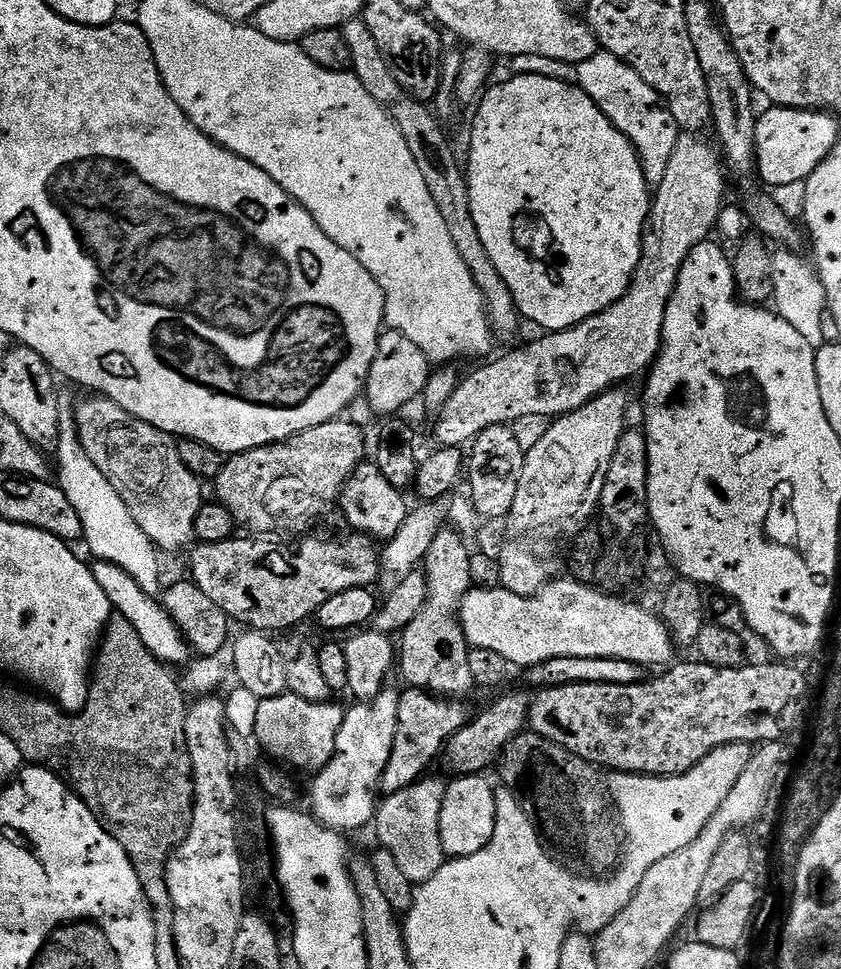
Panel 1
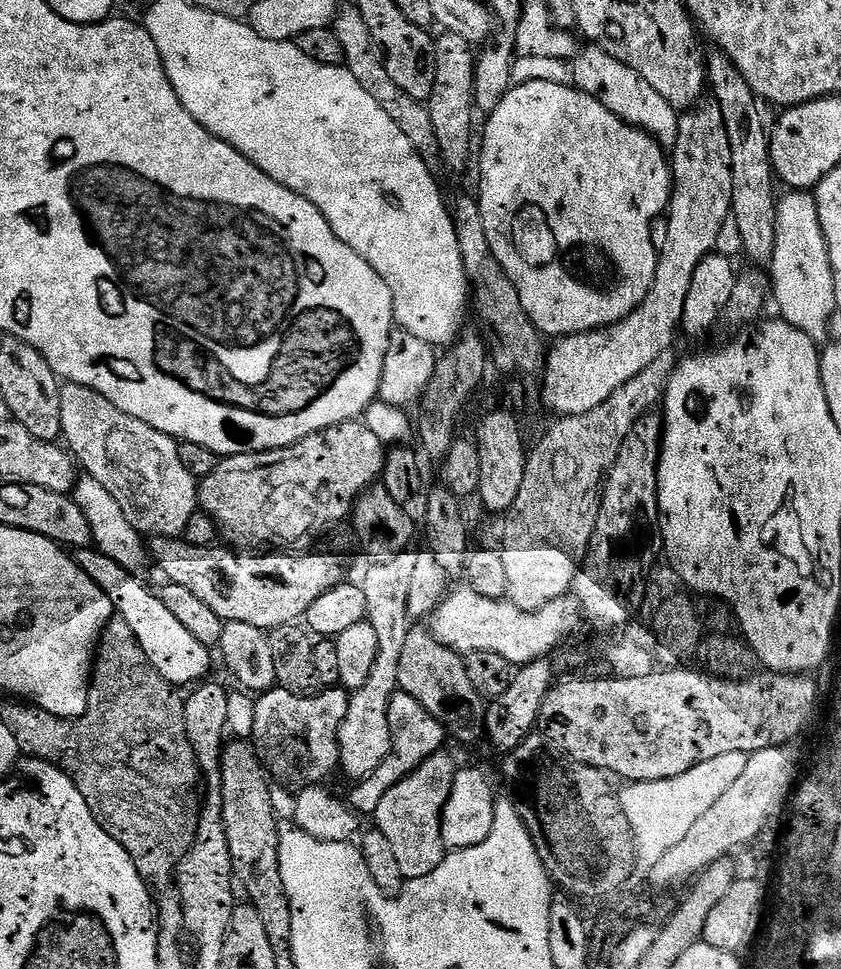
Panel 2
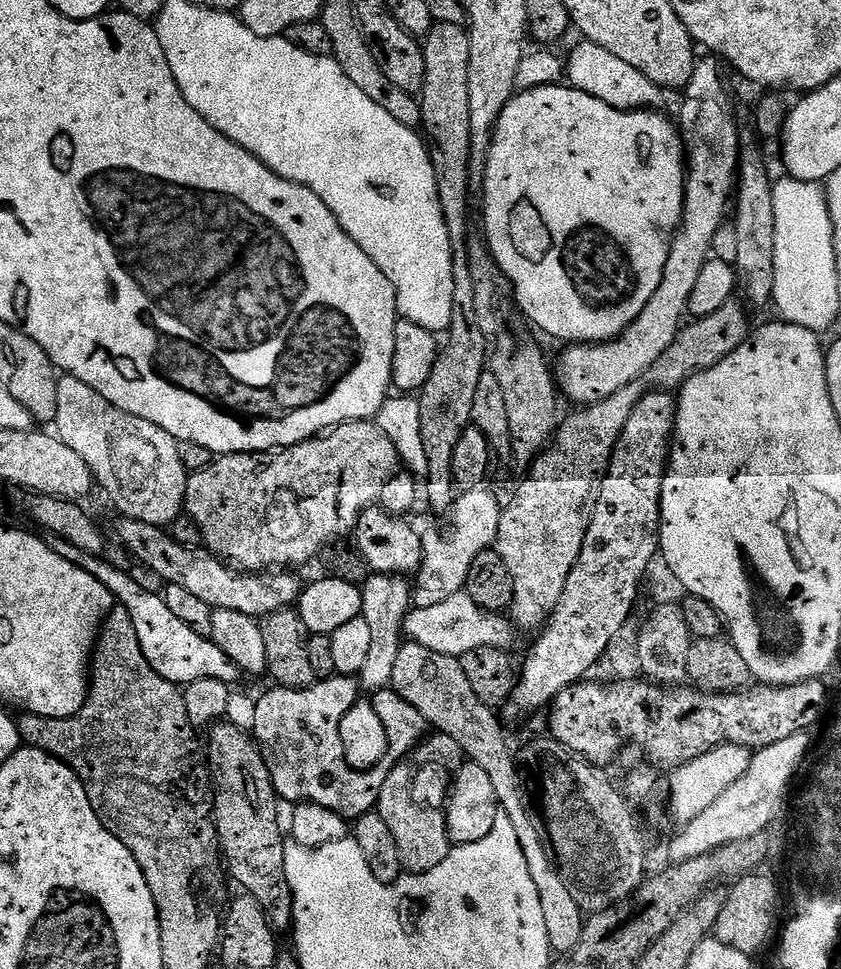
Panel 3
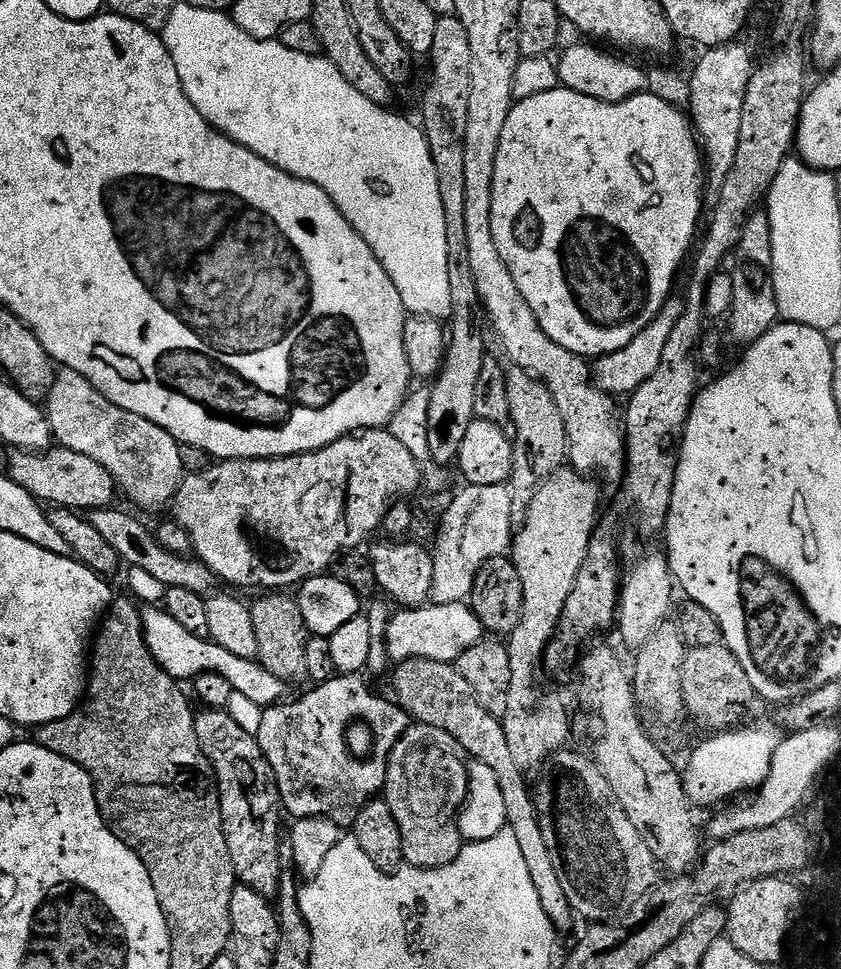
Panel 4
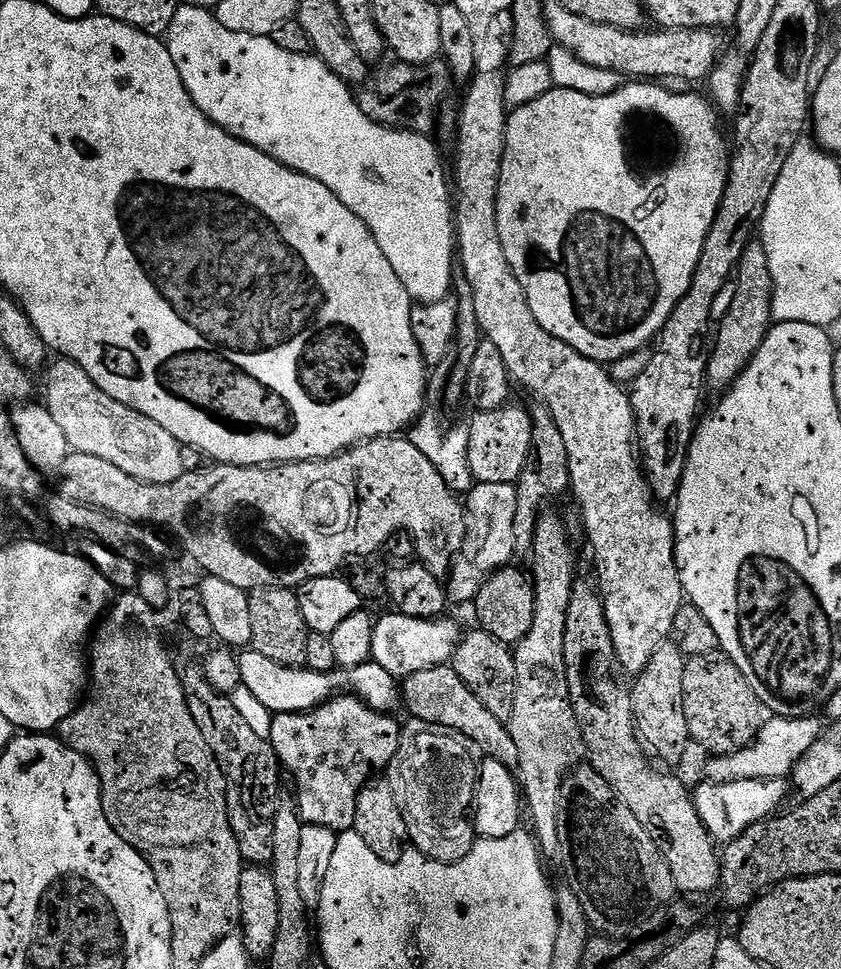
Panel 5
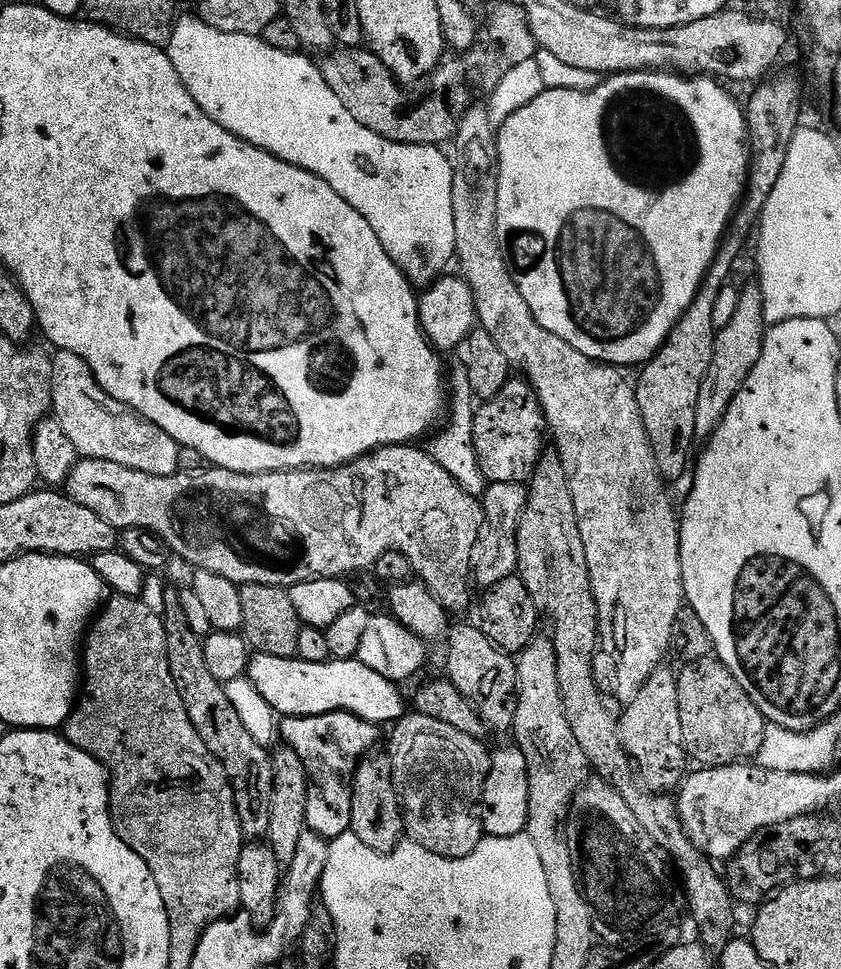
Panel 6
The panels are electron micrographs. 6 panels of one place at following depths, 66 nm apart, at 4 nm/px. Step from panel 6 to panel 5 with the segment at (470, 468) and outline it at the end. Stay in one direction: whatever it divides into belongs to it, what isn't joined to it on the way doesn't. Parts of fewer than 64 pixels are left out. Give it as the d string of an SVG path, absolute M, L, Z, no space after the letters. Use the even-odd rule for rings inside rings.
M455 353L447 355L446 358L436 364L429 373L428 389L425 392L425 410L413 421L408 432L408 439L416 446L430 462L434 463L434 468L442 474L443 480L450 486L452 492L466 494L471 491L473 478L469 468L469 430L467 423L452 427L449 431L440 414L438 407L441 406L448 388L451 389L453 371L458 367L458 358Z

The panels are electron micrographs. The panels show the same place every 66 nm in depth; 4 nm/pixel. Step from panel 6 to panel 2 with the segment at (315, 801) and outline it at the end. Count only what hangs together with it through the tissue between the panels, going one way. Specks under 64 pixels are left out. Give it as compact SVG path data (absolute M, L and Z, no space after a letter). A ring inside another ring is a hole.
M279 686L263 693L256 700L254 710L254 730L250 740L267 774L275 783L285 784L291 790L314 788L325 783L324 779L340 767L340 743L336 741L340 733L340 723L346 718L349 693L340 686L328 686L317 696L297 694ZM398 690L392 695L388 707L388 721L392 735L390 754L382 762L382 766L378 766L378 770L374 770L374 774L370 774L366 780L359 781L353 787L356 789L352 792L350 807L357 814L376 813L378 802L382 802L386 790L398 786L398 782L402 782L415 768L422 766L422 762L426 762L426 758L430 758L445 747L446 729L444 724L438 722L438 718L434 718L434 714L430 714L430 710L426 710L426 706L422 706L422 702L418 702L418 698L410 698L410 694Z

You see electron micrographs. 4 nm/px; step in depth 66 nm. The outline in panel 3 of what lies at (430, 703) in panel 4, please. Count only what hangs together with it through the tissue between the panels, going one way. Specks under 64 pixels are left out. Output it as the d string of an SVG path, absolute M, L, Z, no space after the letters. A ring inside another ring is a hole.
M405 642L400 645L390 687L399 696L406 698L406 702L410 702L410 706L414 706L414 710L418 710L418 714L422 714L422 718L426 718L428 725L439 735L454 738L454 742L458 742L461 752L471 763L482 766L482 770L490 774L497 805L506 814L506 818L510 818L510 823L518 833L518 844L522 846L526 864L530 866L530 878L534 878L534 887L542 902L542 915L553 953L575 953L578 942L582 942L586 914L578 906L578 902L574 902L574 897L570 890L566 890L562 878L558 878L558 870L554 870L546 854L546 846L542 846L542 838L538 838L538 829L530 819L530 808L526 803L518 756L514 748L512 752L508 745L508 736L500 725L501 717L493 709L486 707L478 694L474 694L457 657L438 654L421 644Z

